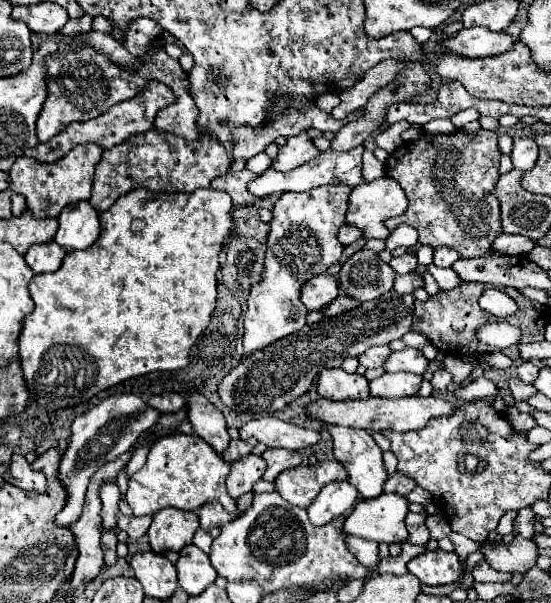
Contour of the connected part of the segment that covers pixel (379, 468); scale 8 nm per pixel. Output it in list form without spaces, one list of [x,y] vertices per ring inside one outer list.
[[[326,426],[326,428],[334,440],[334,458],[346,468],[348,480],[358,490],[360,498],[364,500],[378,498],[384,492],[384,482],[388,478],[388,472],[382,464],[382,450],[374,442],[374,438],[364,430],[352,430],[344,426]]]

